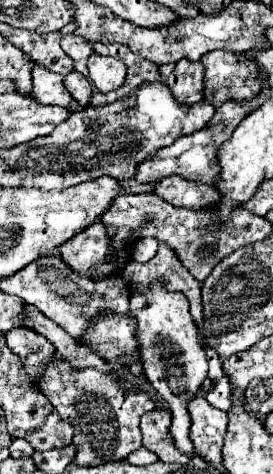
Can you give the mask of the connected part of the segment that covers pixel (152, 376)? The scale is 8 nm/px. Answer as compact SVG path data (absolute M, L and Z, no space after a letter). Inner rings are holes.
M155 285L145 295L131 295L129 311L137 319L137 339L141 345L145 377L169 403L171 409L171 437L175 445L179 445L179 451L193 455L195 447L189 439L187 403L201 391L203 379L207 377L207 357L203 347L199 345L197 327L189 315L187 297L183 293L163 291Z

